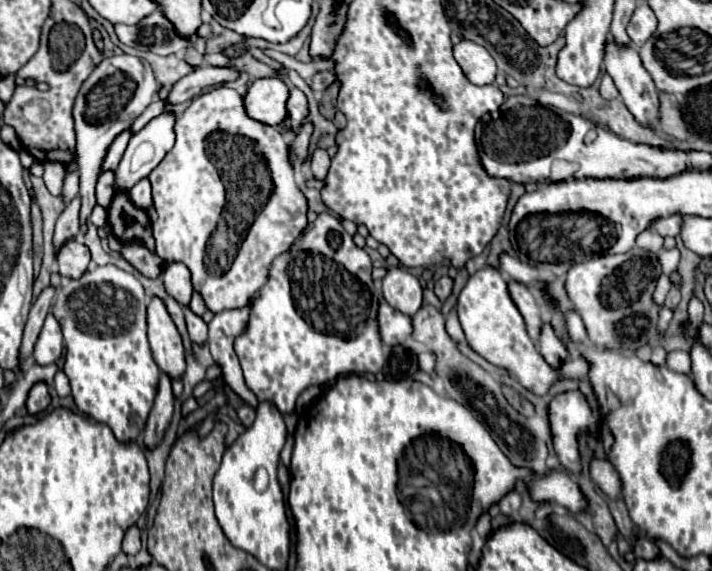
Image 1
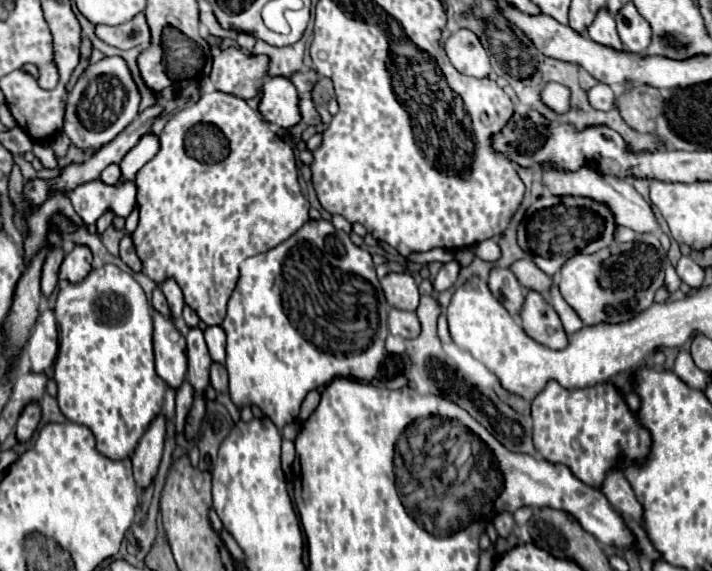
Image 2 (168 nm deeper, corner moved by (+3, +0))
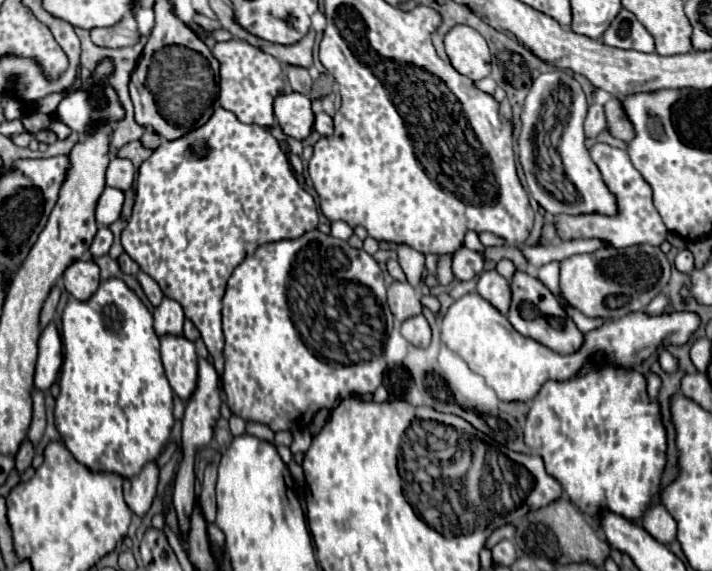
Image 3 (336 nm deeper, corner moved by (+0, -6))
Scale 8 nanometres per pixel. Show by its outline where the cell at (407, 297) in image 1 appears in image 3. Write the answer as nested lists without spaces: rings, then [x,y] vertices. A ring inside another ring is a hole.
[[[392,282],[388,286],[388,306],[400,322],[422,312],[420,294],[408,282]]]

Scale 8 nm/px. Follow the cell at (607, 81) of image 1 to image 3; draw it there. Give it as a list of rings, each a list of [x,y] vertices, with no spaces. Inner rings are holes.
[[[592,104],[588,108],[588,116],[586,116],[586,122],[584,122],[584,132],[586,136],[594,138],[598,136],[604,128],[606,128],[606,114],[604,114],[604,106],[602,104]]]

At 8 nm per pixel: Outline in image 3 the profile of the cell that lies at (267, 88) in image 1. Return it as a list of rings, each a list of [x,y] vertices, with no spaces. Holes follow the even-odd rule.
[[[282,92],[274,100],[274,116],[286,136],[304,140],[312,132],[314,114],[310,98],[298,92]]]

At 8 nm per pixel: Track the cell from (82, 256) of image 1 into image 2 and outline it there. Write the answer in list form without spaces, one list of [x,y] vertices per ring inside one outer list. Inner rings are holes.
[[[75,246],[63,260],[59,278],[65,278],[69,282],[81,282],[91,272],[91,250],[87,246]]]

